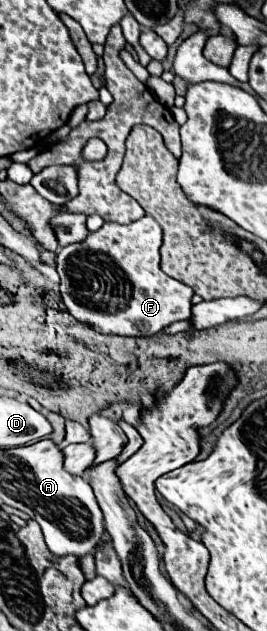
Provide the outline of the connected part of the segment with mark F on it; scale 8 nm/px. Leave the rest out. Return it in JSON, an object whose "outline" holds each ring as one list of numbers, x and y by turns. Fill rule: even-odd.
{"outline":[[143,216,127,226,105,222,97,232,91,232,83,242,69,244,57,252,57,274,61,278,59,292,65,310,77,318,81,324,91,326,99,334,115,336,153,336,165,326,187,320,191,316,191,296,193,292,179,280,169,278,159,268,159,248,163,240,163,230,159,224]]}

